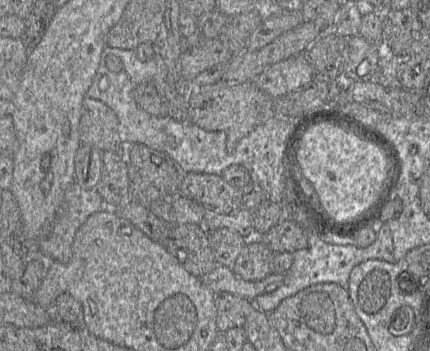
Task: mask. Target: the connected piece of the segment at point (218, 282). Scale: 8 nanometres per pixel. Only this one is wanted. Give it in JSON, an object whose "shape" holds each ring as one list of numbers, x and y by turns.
{"shape":[[218,265,199,279,215,294,227,292,254,302,258,296,271,293,280,287,285,280,285,274,272,273,263,280,246,281,236,275,232,268]]}

